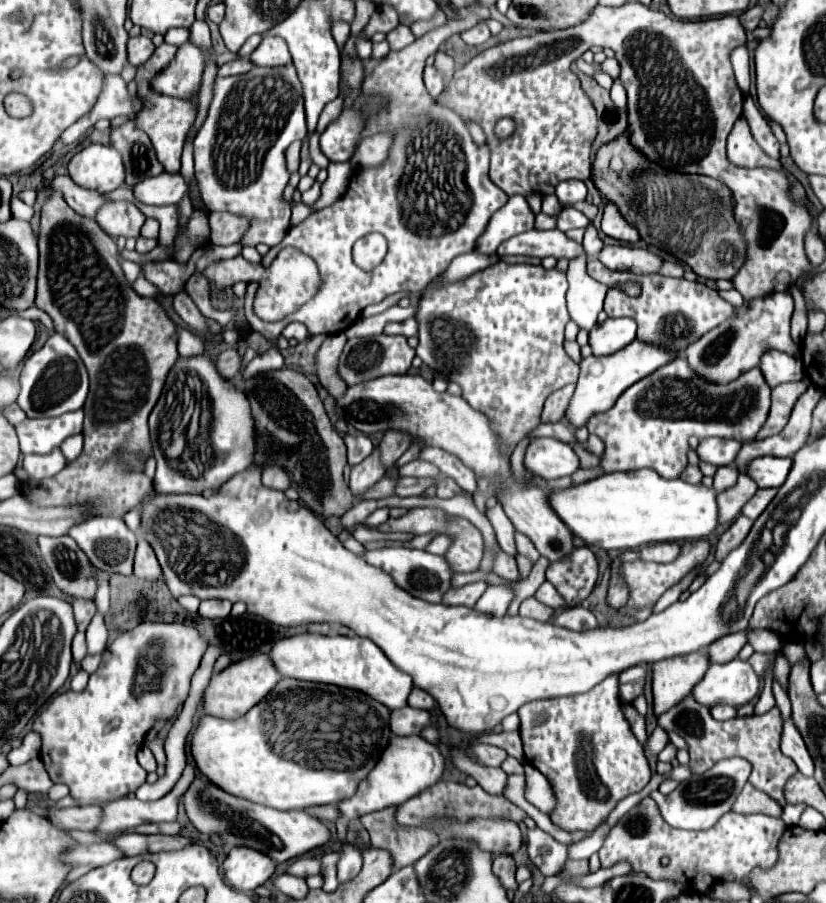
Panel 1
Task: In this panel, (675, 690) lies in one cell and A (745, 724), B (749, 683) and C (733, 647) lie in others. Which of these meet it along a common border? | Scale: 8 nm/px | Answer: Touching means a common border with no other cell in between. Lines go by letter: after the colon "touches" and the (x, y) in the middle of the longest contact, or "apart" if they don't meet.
A: touches (674, 705)
B: touches (701, 679)
C: touches (708, 656)

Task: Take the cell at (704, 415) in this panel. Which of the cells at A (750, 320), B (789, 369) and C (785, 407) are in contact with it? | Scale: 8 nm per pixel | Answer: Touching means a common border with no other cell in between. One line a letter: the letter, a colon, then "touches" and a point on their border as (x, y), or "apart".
A: touches (709, 379)
B: touches (764, 378)
C: touches (767, 413)

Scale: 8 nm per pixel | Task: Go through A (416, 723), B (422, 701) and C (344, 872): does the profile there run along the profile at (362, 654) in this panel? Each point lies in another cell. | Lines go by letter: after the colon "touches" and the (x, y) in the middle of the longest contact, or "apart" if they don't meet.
A: touches (400, 708)
B: touches (408, 695)
C: apart

